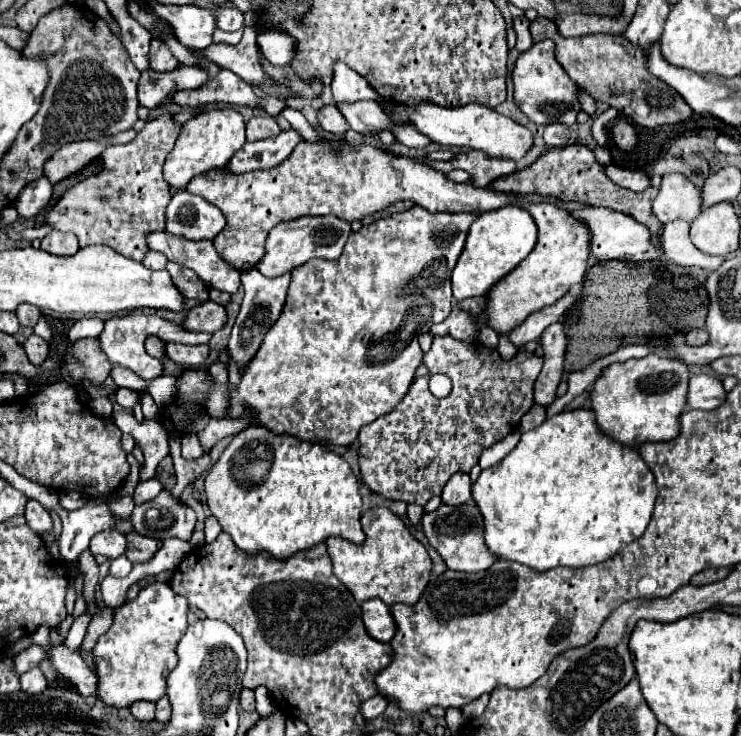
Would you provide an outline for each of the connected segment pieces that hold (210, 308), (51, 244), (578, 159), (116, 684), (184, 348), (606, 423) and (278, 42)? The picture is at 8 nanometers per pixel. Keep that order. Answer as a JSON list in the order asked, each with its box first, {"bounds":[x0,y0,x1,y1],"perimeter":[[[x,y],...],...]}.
[{"bounds":[182,301,226,331],"perimeter":[[[206,301],[206,303],[200,303],[198,307],[190,309],[184,323],[182,323],[182,329],[186,331],[218,331],[222,329],[222,325],[226,323],[226,311],[222,305],[214,303],[214,301]]]},{"bounds":[42,231,80,255],"perimeter":[[[52,231],[50,235],[46,235],[42,239],[42,249],[52,253],[52,255],[74,255],[80,247],[78,247],[76,235]]]},{"bounds":[490,145,662,243],"perimeter":[[[568,145],[564,149],[546,151],[530,167],[506,177],[498,177],[496,181],[492,181],[490,187],[502,193],[520,193],[520,195],[536,193],[542,197],[558,197],[562,201],[584,201],[594,207],[608,207],[620,213],[628,213],[640,223],[646,223],[650,231],[654,231],[654,243],[658,243],[662,235],[662,225],[658,223],[658,219],[654,219],[654,213],[652,213],[652,201],[654,201],[654,195],[658,193],[658,187],[648,187],[642,193],[634,193],[630,189],[624,189],[612,183],[606,177],[604,167],[596,161],[594,153],[584,145]]]},{"bounds":[92,583,188,707],"perimeter":[[[150,583],[134,601],[118,607],[114,623],[92,651],[100,679],[98,697],[112,707],[128,707],[134,701],[158,701],[166,695],[166,677],[178,665],[176,645],[186,633],[188,603],[168,583]]]},{"bounds":[166,343,210,369],"perimeter":[[[168,343],[166,355],[170,361],[184,369],[200,369],[210,355],[208,345],[182,345],[182,343]]]},{"bounds":[590,355,688,447],"perimeter":[[[658,355],[610,365],[592,385],[590,393],[600,429],[612,439],[632,447],[648,441],[672,441],[680,431],[680,415],[686,409],[688,379],[688,365]]]},{"bounds":[258,31,294,65],"perimeter":[[[278,31],[260,33],[258,47],[272,65],[288,65],[288,61],[294,57],[294,39],[290,39],[290,35],[282,35]]]}]

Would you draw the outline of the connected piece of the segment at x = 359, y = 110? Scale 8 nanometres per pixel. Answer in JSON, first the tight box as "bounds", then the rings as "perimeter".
{"bounds":[338,101,392,135],"perimeter":[[[376,101],[340,103],[338,109],[350,123],[350,129],[360,135],[378,135],[380,131],[392,131],[390,119],[384,115]]]}

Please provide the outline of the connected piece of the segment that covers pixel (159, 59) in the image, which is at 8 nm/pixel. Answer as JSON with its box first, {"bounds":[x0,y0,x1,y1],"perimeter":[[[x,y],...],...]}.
{"bounds":[150,37,180,71],"perimeter":[[[154,37],[154,39],[152,39],[152,45],[150,45],[150,67],[152,67],[154,71],[174,71],[178,65],[180,65],[180,63],[178,63],[178,59],[170,53],[168,45],[166,45],[162,39]]]}

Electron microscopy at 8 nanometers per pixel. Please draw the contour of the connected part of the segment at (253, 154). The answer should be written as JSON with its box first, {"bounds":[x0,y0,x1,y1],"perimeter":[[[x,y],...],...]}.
{"bounds":[226,129,302,173],"perimeter":[[[290,129],[268,139],[246,143],[246,147],[242,147],[242,151],[238,151],[238,155],[234,155],[234,159],[226,167],[230,167],[230,171],[234,173],[270,169],[282,163],[300,141],[302,137]]]}

